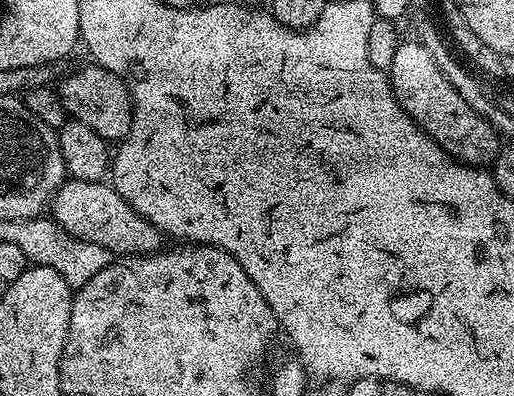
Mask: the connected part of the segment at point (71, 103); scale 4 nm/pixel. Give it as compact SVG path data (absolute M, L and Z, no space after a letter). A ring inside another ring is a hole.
M87 64L76 70L61 86L58 93L69 119L86 124L98 136L109 144L119 143L132 127L132 95L128 86L117 74L111 74L106 68Z

